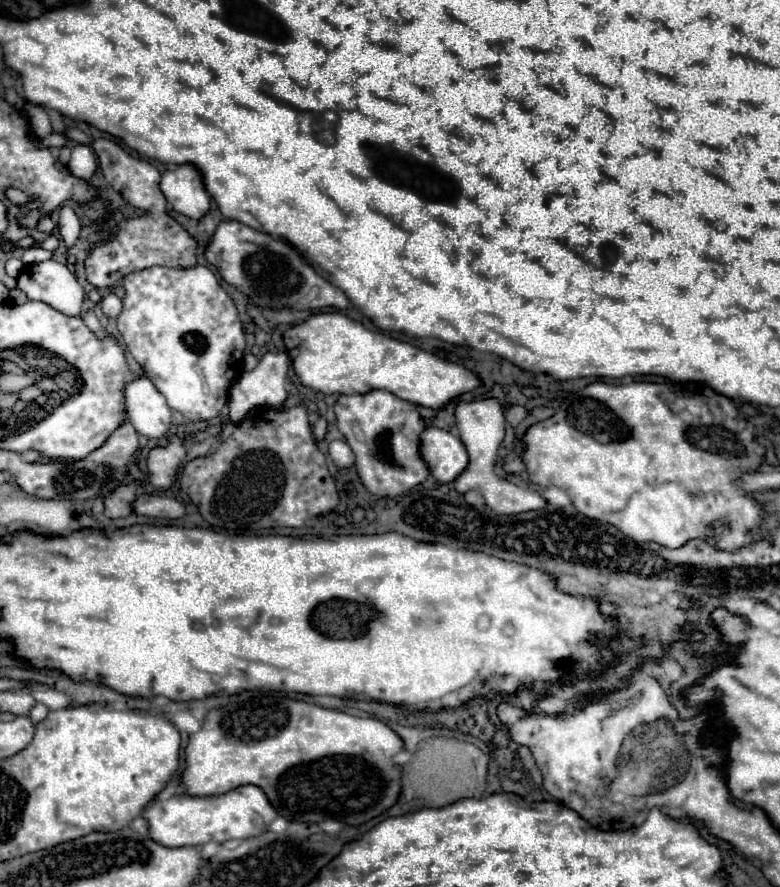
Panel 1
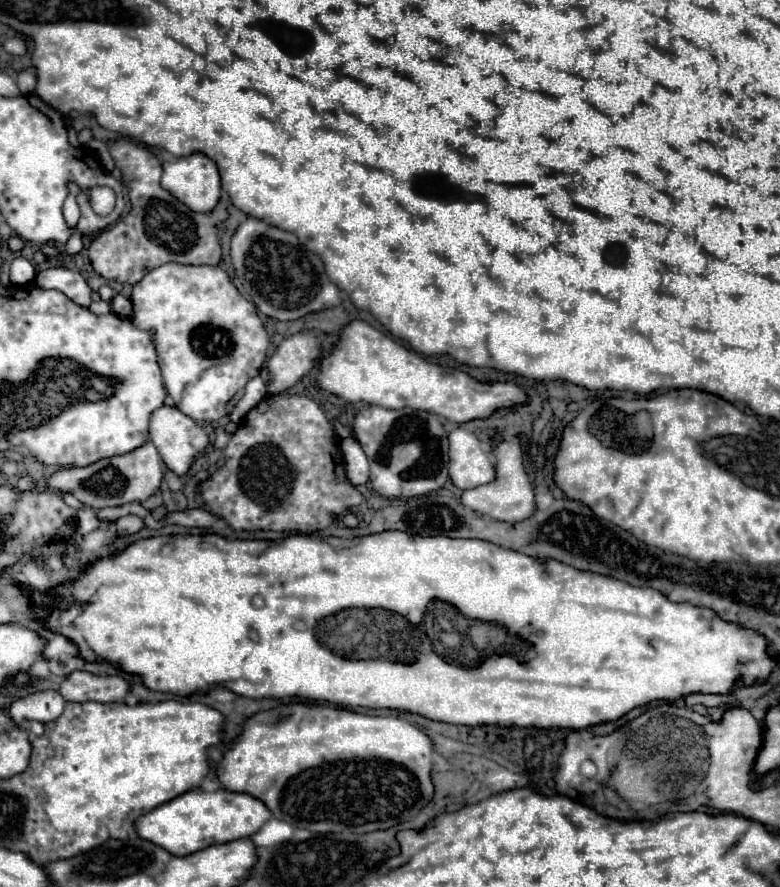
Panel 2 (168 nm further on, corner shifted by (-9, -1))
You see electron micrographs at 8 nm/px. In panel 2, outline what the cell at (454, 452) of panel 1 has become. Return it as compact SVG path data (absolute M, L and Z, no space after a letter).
M458 427L450 433L450 479L458 489L474 489L496 477L494 459L480 447L474 433Z

